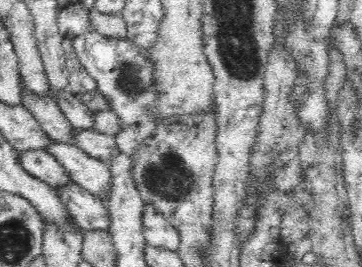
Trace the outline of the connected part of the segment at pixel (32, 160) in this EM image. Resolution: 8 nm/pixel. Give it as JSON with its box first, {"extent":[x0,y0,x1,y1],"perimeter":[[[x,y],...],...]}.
{"extent":[17,149,73,187],"perimeter":[[[46,149],[18,150],[17,152],[21,167],[29,175],[33,175],[53,187],[73,182],[70,175],[66,172],[66,169]]]}

